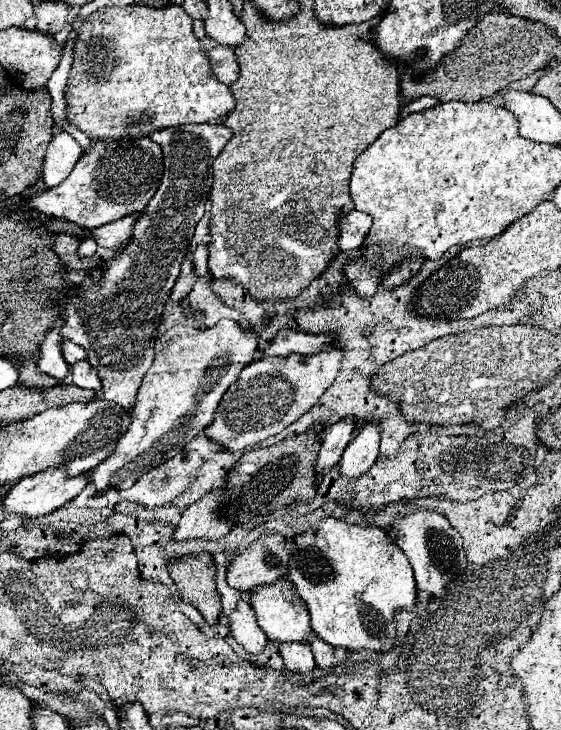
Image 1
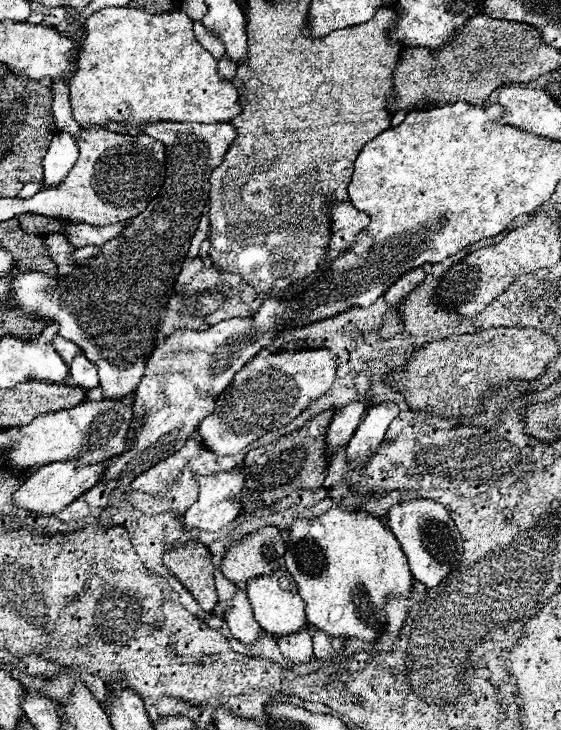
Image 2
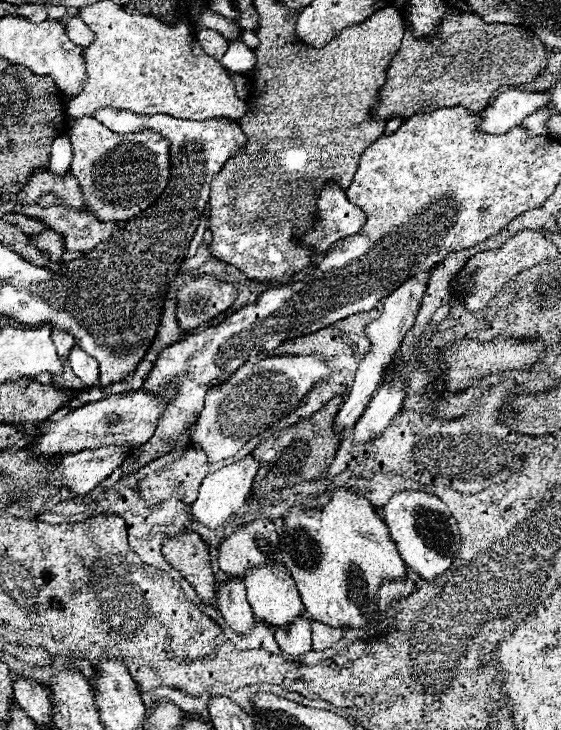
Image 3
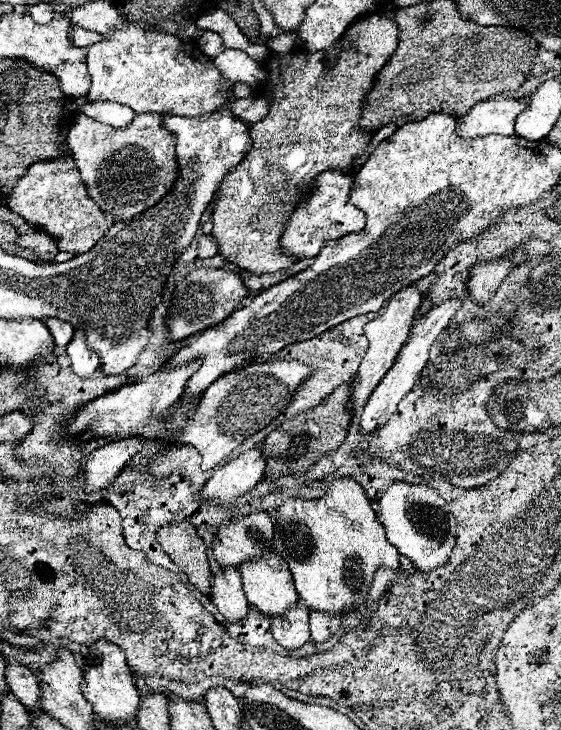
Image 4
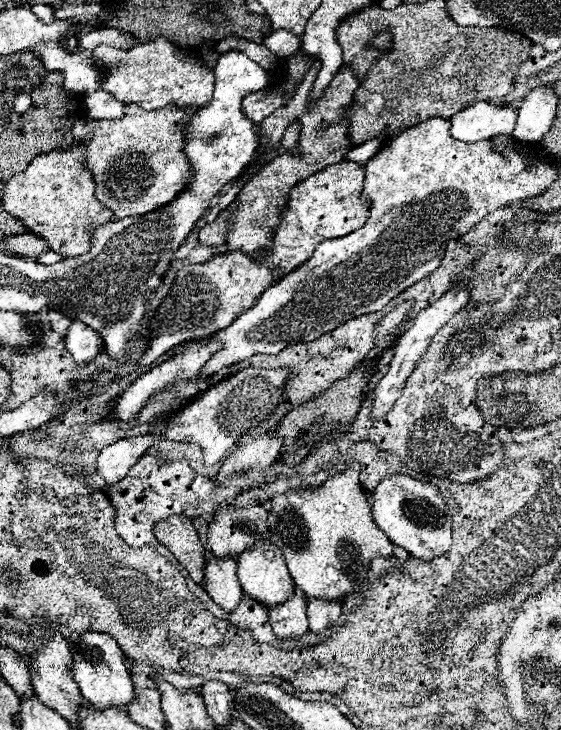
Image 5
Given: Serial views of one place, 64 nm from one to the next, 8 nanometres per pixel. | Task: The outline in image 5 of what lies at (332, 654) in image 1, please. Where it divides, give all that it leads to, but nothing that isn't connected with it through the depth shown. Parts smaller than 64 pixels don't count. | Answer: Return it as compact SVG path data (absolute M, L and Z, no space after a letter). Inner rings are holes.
M308 600L308 622L314 634L322 634L336 624L340 616L340 600Z

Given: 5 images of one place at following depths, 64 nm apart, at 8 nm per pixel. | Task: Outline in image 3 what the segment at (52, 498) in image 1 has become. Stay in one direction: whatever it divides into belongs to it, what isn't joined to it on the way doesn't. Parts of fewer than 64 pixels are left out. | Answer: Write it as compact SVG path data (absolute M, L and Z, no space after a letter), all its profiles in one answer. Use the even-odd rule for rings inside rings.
M104 446L68 454L62 458L60 468L48 476L48 482L64 480L64 488L70 488L76 496L86 496L98 488L130 454L132 446Z

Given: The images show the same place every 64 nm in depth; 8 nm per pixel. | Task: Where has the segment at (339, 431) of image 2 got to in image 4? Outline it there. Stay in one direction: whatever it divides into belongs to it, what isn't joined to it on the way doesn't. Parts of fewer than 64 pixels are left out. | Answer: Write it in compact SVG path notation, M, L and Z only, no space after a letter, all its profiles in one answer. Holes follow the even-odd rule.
M408 286L388 300L386 312L380 318L374 318L372 322L366 324L364 330L366 330L366 336L370 340L370 348L364 354L364 360L358 368L358 376L356 376L356 384L354 384L354 396L350 400L350 406L354 410L354 420L362 414L362 410L364 410L368 398L370 398L370 392L376 388L376 384L382 380L382 376L388 372L388 368L396 360L404 340L408 338L410 326L414 324L416 316L420 316L420 306L422 306L422 294L418 290L414 290L412 286Z

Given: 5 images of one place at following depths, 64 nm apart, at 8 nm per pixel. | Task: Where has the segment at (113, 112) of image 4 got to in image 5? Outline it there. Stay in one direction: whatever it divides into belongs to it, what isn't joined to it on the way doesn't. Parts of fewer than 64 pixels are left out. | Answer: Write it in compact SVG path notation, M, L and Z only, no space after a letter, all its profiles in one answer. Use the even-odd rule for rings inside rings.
M96 90L86 96L84 100L86 114L92 120L110 120L110 118L120 118L124 114L124 104L120 104L110 92Z

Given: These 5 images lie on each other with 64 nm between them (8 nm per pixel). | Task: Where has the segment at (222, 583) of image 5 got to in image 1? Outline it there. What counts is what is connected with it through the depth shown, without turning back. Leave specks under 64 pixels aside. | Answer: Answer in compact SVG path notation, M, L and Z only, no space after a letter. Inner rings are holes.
M238 600L236 610L228 616L228 620L230 620L230 632L238 644L242 644L252 654L260 654L264 650L266 636L256 624L254 610L248 602Z

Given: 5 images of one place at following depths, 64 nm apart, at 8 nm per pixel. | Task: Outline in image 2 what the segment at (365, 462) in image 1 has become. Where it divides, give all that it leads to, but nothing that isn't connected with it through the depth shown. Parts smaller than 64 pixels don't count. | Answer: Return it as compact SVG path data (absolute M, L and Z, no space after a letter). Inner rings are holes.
M390 400L374 404L366 410L360 426L356 428L354 436L346 446L346 456L354 468L362 466L364 458L370 456L376 444L384 440L384 434L396 416L398 416L398 406Z

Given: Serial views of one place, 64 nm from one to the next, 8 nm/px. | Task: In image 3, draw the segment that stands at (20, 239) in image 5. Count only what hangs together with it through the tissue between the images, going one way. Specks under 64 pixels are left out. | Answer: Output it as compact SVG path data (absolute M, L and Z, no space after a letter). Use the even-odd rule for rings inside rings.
M48 230L48 232L42 232L40 236L30 236L30 244L42 250L50 258L50 262L62 264L60 256L64 252L64 238L60 234Z

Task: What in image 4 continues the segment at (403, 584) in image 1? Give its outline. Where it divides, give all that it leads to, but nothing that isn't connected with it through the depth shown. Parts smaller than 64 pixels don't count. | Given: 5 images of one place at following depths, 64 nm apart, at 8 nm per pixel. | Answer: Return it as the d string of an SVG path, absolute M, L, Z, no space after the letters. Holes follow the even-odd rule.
M338 478L334 480L326 494L318 500L302 500L288 498L282 502L274 516L274 546L286 558L300 600L308 608L316 608L322 612L346 612L348 608L366 608L368 590L372 584L372 576L380 566L388 566L398 570L398 550L386 540L384 526L376 522L376 514L372 510L370 500L366 498L362 486L354 478Z

